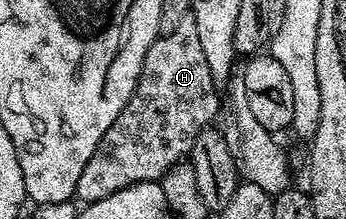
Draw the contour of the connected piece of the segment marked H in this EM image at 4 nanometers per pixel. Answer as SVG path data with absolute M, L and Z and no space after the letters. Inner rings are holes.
M192 16L185 17L179 27L175 27L175 31L161 33L151 43L127 107L123 107L119 119L107 127L107 135L103 135L95 147L95 155L87 159L87 167L83 167L83 175L79 175L76 200L88 203L107 199L107 195L115 195L115 191L123 191L123 187L144 181L160 181L170 167L182 164L192 154L199 131L214 124L213 116L221 109L217 93L219 86L211 79L211 67L207 67L207 59L203 56L199 31L195 31Z

